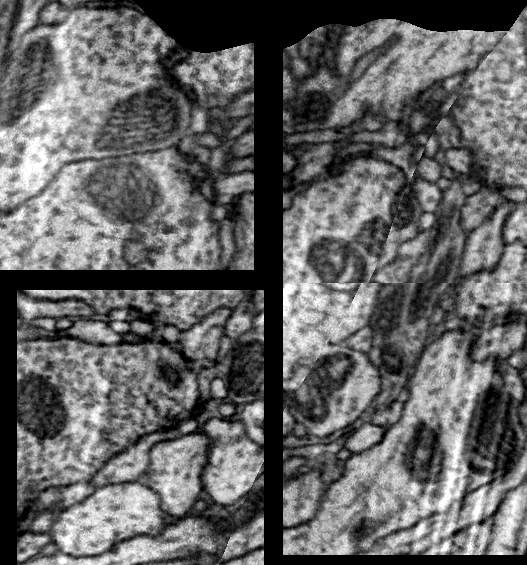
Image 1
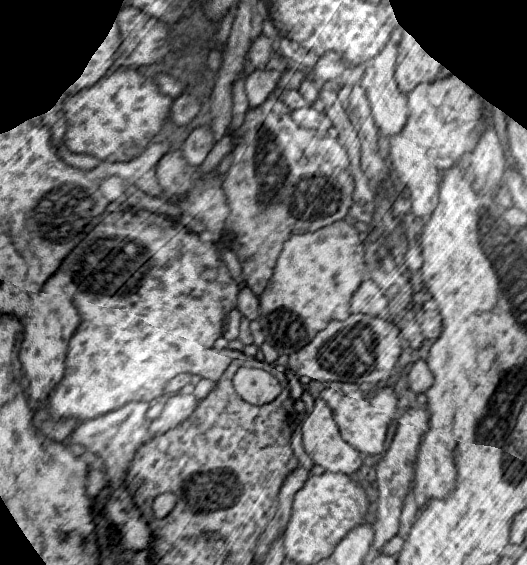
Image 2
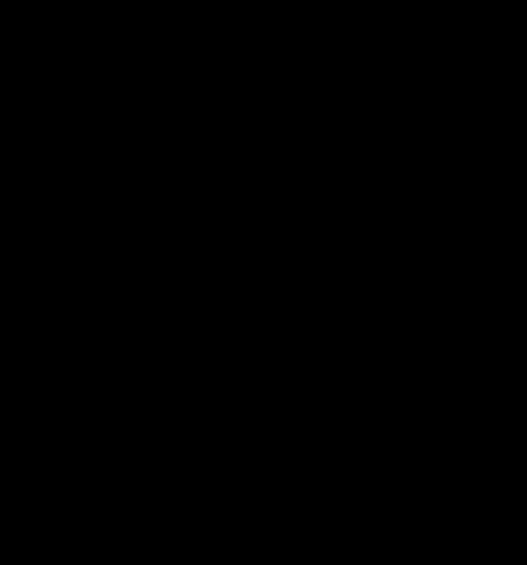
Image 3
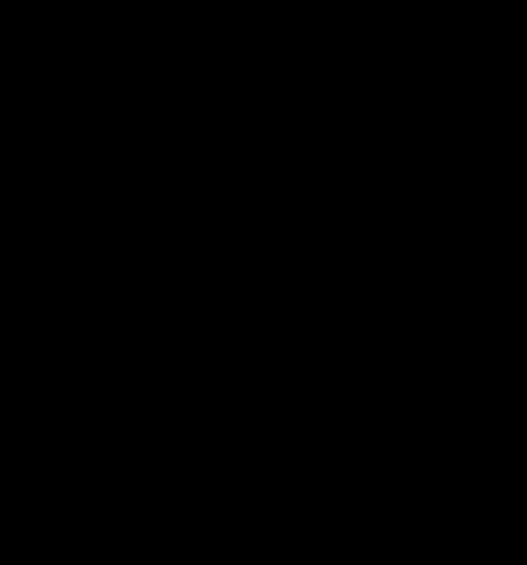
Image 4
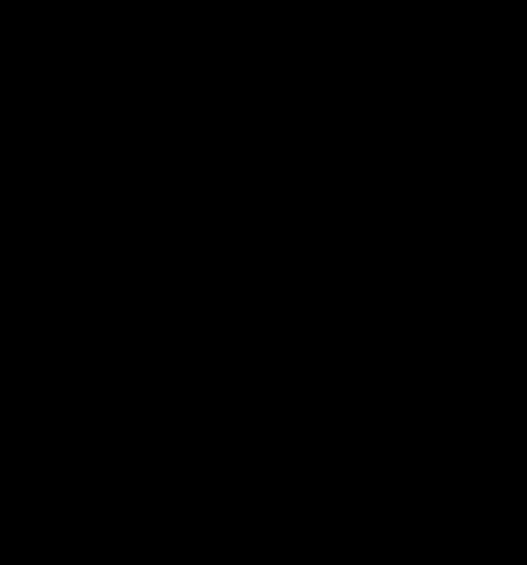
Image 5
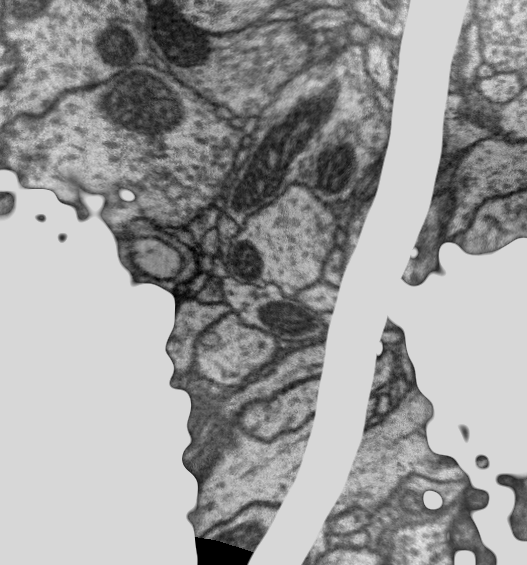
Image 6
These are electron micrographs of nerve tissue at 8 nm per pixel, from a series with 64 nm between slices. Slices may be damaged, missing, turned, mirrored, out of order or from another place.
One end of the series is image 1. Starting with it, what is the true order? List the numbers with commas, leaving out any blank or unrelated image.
1, 2, 6

